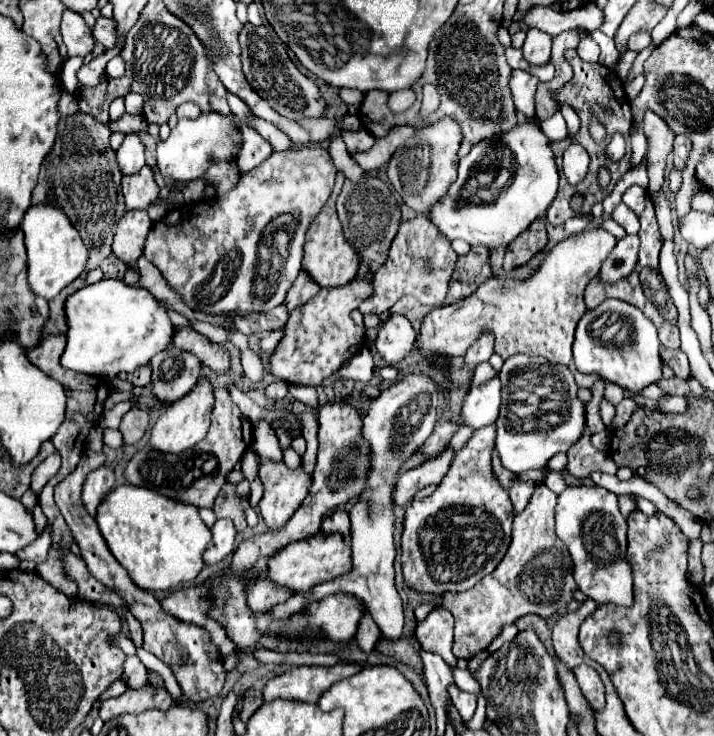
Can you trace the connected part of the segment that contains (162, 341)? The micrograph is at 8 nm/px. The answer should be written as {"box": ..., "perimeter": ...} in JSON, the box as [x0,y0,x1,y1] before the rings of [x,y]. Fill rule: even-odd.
{"box":[61,280,175,378],"perimeter":[[[101,280],[97,284],[89,284],[81,288],[79,292],[71,294],[65,302],[65,314],[67,314],[67,348],[61,356],[61,364],[69,370],[91,374],[91,376],[103,376],[103,378],[115,378],[119,372],[133,372],[149,360],[165,352],[175,336],[175,324],[171,322],[167,310],[159,304],[159,300],[141,286],[127,286],[123,280]]]}

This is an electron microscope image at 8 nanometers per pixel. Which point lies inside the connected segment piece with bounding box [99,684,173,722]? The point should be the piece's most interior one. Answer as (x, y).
(133, 699)

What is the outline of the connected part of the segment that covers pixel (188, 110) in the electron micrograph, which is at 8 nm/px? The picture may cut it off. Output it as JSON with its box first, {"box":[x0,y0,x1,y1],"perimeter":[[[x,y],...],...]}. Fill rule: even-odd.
{"box":[176,102,201,119],"perimeter":[[[185,102],[177,108],[176,114],[178,118],[195,119],[201,114],[201,110],[196,104]]]}

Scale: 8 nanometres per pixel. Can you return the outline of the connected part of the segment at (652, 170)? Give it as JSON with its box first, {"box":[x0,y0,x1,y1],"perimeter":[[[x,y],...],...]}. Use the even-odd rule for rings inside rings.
{"box":[643,110,675,194],"perimeter":[[[645,110],[643,134],[647,136],[647,142],[649,142],[649,154],[647,154],[647,160],[649,160],[649,194],[653,194],[663,184],[665,160],[673,148],[675,132],[653,110]]]}

